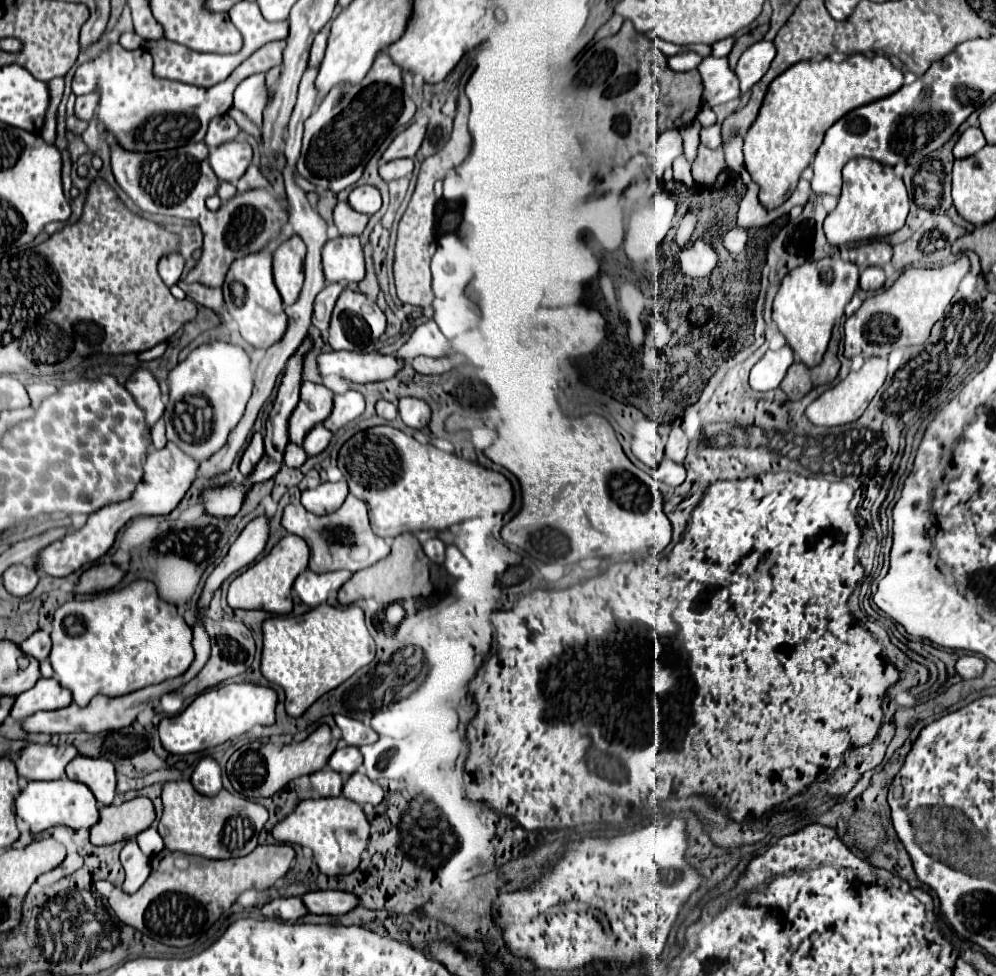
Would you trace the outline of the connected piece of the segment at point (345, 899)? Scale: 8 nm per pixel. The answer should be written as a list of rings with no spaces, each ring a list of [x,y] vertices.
[[[311,891],[301,897],[309,913],[315,915],[343,915],[351,911],[359,899],[353,893],[345,891]]]

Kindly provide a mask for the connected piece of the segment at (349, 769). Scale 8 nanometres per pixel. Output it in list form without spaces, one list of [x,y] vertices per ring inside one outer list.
[[[343,747],[337,749],[331,759],[329,759],[331,769],[335,769],[341,775],[351,775],[361,767],[361,757],[359,757],[359,749],[357,747]]]

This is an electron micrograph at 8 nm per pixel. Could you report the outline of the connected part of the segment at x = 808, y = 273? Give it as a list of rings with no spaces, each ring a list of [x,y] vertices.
[[[837,257],[803,263],[785,275],[773,301],[773,321],[785,335],[787,345],[805,365],[817,367],[821,363],[831,339],[831,329],[835,321],[841,319],[843,307],[851,301],[857,287],[859,269]]]

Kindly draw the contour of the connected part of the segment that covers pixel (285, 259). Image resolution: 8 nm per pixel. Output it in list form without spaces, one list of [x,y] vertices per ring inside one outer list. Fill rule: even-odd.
[[[291,237],[275,251],[275,285],[283,297],[285,305],[293,305],[299,299],[299,293],[305,283],[305,255],[307,245],[301,237]]]

